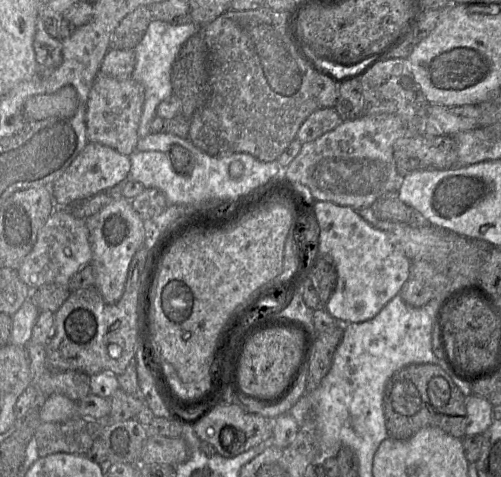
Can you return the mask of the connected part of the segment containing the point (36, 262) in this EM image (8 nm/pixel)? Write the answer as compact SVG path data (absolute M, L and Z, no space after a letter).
M57 208L39 230L36 243L16 270L20 279L30 288L45 284L68 284L71 277L92 260L90 234L85 219Z

